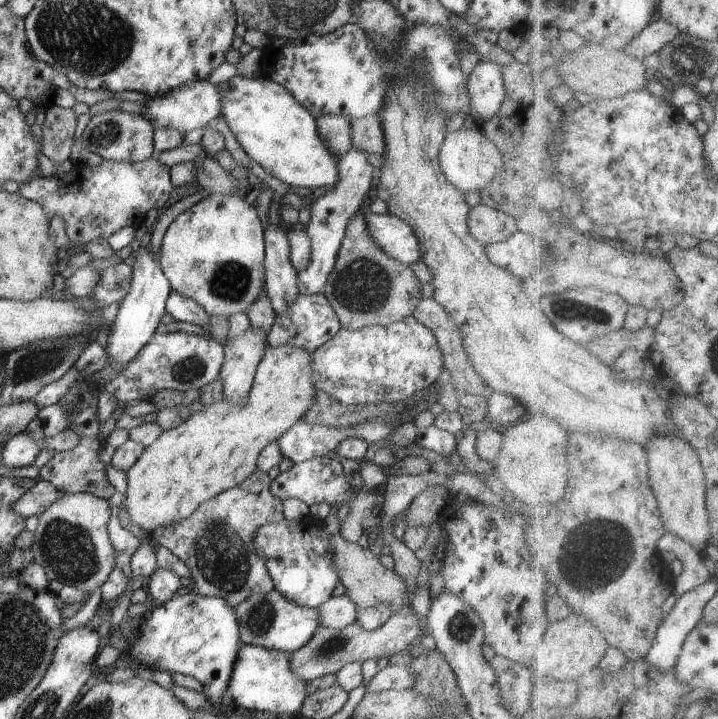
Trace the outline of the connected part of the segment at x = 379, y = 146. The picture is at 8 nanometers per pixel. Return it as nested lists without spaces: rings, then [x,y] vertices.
[[[377,114],[352,119],[351,122],[352,146],[358,150],[366,150],[368,154],[376,153],[384,156],[386,138],[382,130],[382,120]]]

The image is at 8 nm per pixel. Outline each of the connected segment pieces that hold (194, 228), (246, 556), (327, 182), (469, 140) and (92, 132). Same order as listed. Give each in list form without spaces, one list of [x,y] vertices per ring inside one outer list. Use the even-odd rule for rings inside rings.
[[[235,192],[207,194],[198,204],[182,212],[164,234],[158,258],[171,290],[194,300],[209,316],[230,318],[236,313],[246,312],[248,306],[258,300],[262,290],[266,290],[264,230],[252,198]]]
[[[255,471],[242,484],[206,500],[188,518],[151,532],[160,546],[172,551],[188,568],[195,594],[224,598],[236,607],[254,594],[268,594],[274,584],[265,561],[256,554],[254,536],[258,528],[275,521],[283,511],[283,502],[270,492],[268,473]]]
[[[234,76],[228,82],[218,85],[222,94],[222,112],[220,116],[226,120],[228,128],[236,137],[244,152],[256,164],[260,164],[270,176],[282,180],[296,188],[331,188],[338,182],[338,162],[340,158],[330,152],[330,146],[318,134],[316,119],[306,106],[302,106],[292,94],[282,86],[266,77],[248,78]]]
[[[460,128],[456,132],[449,132],[442,142],[439,153],[439,164],[442,174],[457,190],[462,193],[473,191],[484,192],[484,189],[498,174],[502,173],[505,157],[479,128]]]
[[[117,109],[92,116],[81,139],[84,146],[102,157],[104,161],[141,162],[156,155],[153,147],[155,130],[154,124],[146,116],[120,112]]]

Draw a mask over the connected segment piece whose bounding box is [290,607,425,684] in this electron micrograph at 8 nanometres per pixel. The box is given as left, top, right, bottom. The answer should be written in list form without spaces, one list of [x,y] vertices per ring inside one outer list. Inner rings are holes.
[[[412,607],[395,612],[383,626],[372,631],[364,630],[358,622],[343,627],[341,630],[333,630],[320,625],[310,641],[291,654],[290,668],[294,670],[298,678],[306,680],[309,684],[316,678],[336,674],[338,670],[342,670],[344,666],[351,663],[364,663],[366,660],[384,663],[394,654],[410,649],[422,639],[423,634],[425,634],[425,628],[422,628],[420,617]]]

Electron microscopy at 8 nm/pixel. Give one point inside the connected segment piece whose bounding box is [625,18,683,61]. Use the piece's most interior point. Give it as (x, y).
(657, 36)

